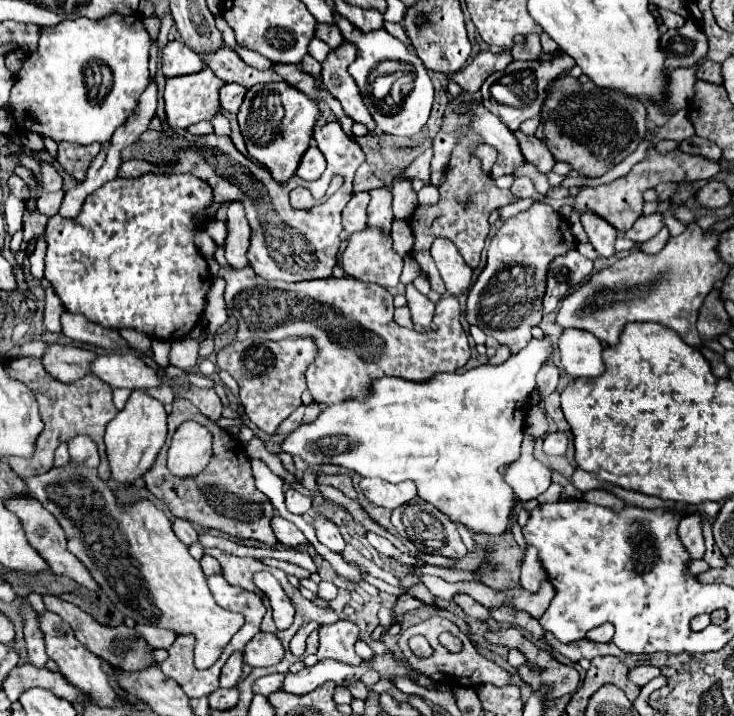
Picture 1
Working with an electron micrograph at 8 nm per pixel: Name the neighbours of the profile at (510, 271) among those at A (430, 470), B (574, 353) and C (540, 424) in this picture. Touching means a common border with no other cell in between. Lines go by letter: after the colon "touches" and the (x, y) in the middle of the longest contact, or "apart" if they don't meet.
A: touches (522, 348)
B: apart
C: apart

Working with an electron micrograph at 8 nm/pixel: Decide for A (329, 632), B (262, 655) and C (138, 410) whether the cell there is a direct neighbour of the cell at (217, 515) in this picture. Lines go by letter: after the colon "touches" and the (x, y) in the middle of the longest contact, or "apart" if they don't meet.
A: apart
B: apart
C: touches (153, 461)

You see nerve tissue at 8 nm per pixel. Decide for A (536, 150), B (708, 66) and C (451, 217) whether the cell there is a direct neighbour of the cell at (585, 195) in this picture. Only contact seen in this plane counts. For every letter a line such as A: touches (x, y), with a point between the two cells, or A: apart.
A: apart
B: apart
C: apart

